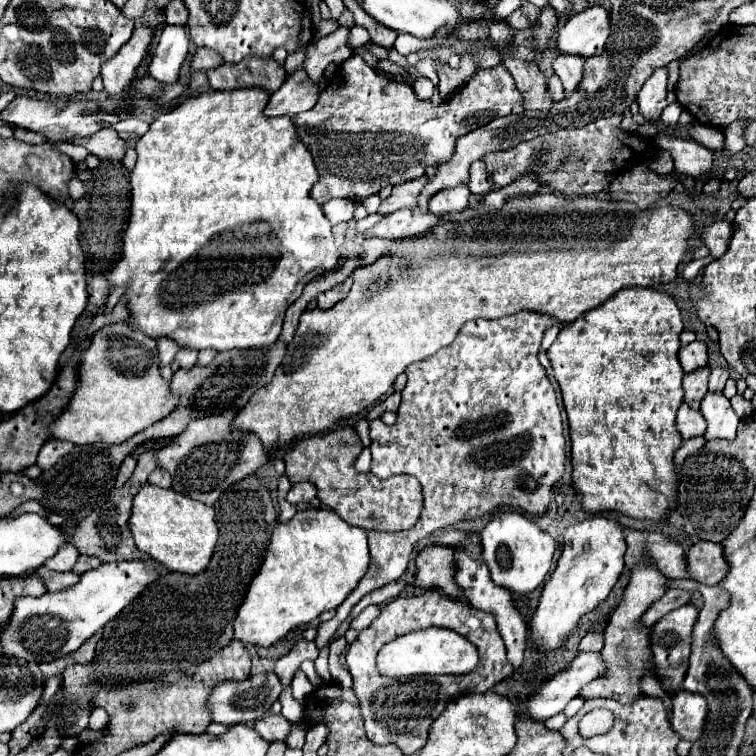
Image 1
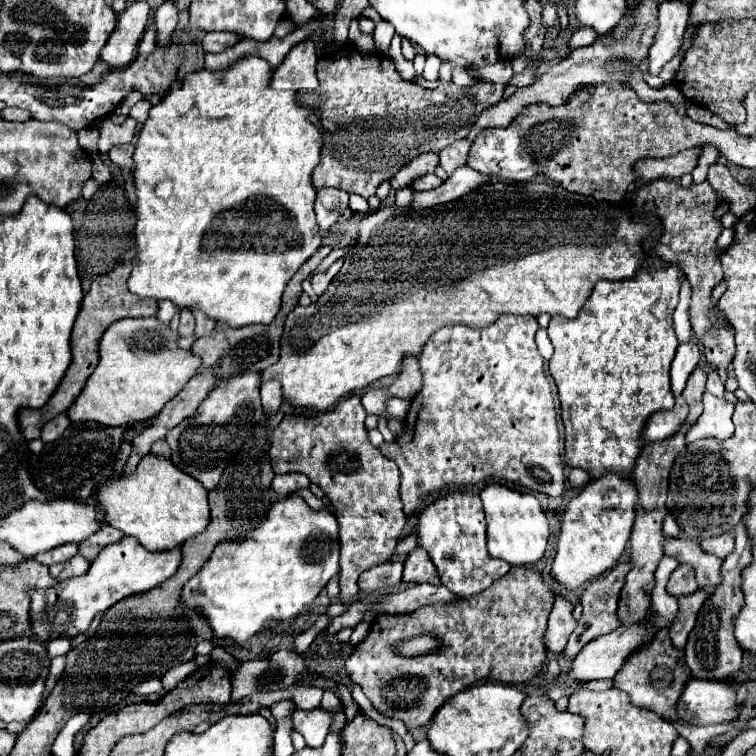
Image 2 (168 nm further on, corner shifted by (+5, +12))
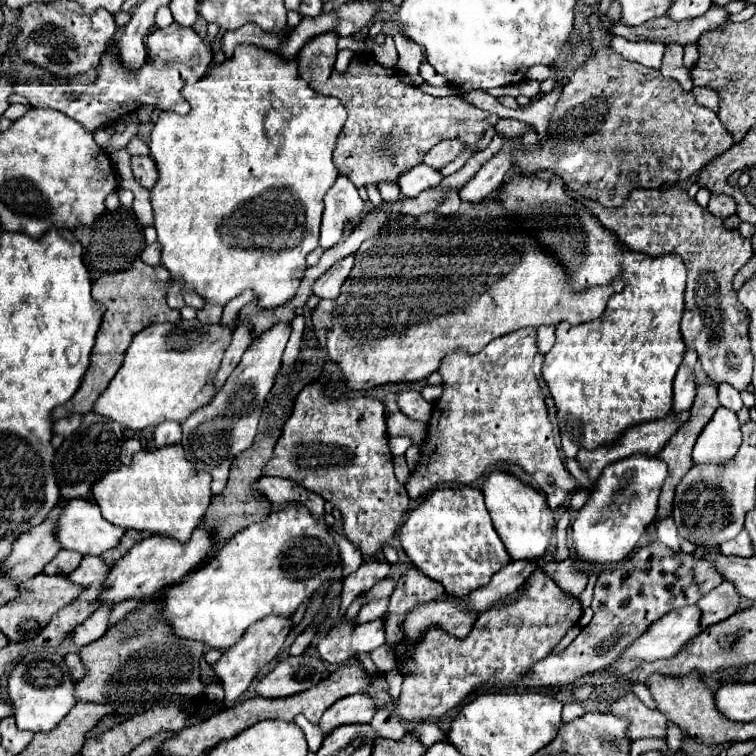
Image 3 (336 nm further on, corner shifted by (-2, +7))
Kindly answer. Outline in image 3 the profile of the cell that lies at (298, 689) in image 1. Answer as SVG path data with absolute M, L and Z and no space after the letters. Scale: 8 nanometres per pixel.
M298 715L296 719L294 719L294 723L302 729L302 733L306 735L306 741L308 741L308 749L312 751L312 753L316 753L318 749L320 749L320 745L322 745L322 741L324 741L324 735L320 733L320 729L318 729L318 725L314 725L314 723L310 723L304 715Z

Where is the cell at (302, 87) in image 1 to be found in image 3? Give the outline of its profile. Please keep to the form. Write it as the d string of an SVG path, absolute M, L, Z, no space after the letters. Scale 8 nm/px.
M322 33L308 41L302 51L298 53L298 77L306 81L326 81L336 61L336 47L338 35L336 33Z

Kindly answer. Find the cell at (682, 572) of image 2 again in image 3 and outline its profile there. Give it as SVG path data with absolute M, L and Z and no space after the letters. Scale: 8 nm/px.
M694 559L694 577L696 577L696 585L698 585L702 595L710 593L714 587L718 587L722 583L720 573L704 559L702 561Z

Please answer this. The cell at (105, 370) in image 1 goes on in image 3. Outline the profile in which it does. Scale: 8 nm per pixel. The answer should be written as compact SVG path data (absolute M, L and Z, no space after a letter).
M196 319L144 327L132 337L132 343L124 353L124 363L106 391L98 397L94 413L136 431L156 427L164 421L186 421L190 413L210 403L214 395L212 379L230 343L230 335L230 327L202 325Z

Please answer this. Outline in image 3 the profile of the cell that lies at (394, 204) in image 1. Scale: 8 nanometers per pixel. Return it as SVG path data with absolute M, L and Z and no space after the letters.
M440 141L424 155L424 165L430 165L432 169L440 171L446 163L454 161L454 157L464 149L464 143L460 141Z

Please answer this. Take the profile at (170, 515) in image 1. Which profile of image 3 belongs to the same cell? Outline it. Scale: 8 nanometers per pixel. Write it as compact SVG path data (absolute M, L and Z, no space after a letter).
M168 445L162 449L136 453L128 467L110 471L106 477L96 481L92 495L100 505L104 519L112 525L150 531L154 535L186 543L192 531L204 521L210 507L210 481L212 477L208 473L196 471L184 457L184 449L180 445Z

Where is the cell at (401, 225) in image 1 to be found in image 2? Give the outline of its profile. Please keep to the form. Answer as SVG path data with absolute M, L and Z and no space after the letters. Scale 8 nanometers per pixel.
M459 166L439 188L429 190L429 192L415 192L415 200L413 200L413 208L433 208L433 206L441 206L447 202L455 202L461 196L489 184L491 176L481 174L477 170L473 170L471 166Z

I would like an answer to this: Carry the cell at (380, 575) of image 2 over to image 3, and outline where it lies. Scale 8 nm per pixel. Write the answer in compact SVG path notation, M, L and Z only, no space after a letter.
M376 559L376 561L366 561L358 567L358 571L354 571L352 575L348 575L344 579L344 587L342 587L342 603L340 603L340 609L346 611L348 605L364 591L368 591L374 583L382 581L390 571L390 563L382 561L382 559Z

